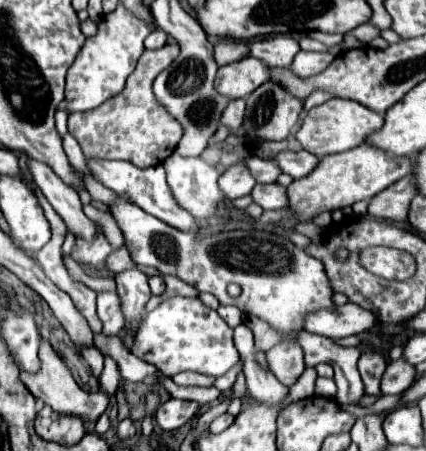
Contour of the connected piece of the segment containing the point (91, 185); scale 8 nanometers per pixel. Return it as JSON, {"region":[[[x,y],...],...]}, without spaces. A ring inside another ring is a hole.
{"region":[[[77,172],[77,174],[83,178],[85,189],[89,192],[93,200],[100,201],[109,206],[118,197],[116,192],[106,188],[92,176],[87,176],[80,172]]]}

